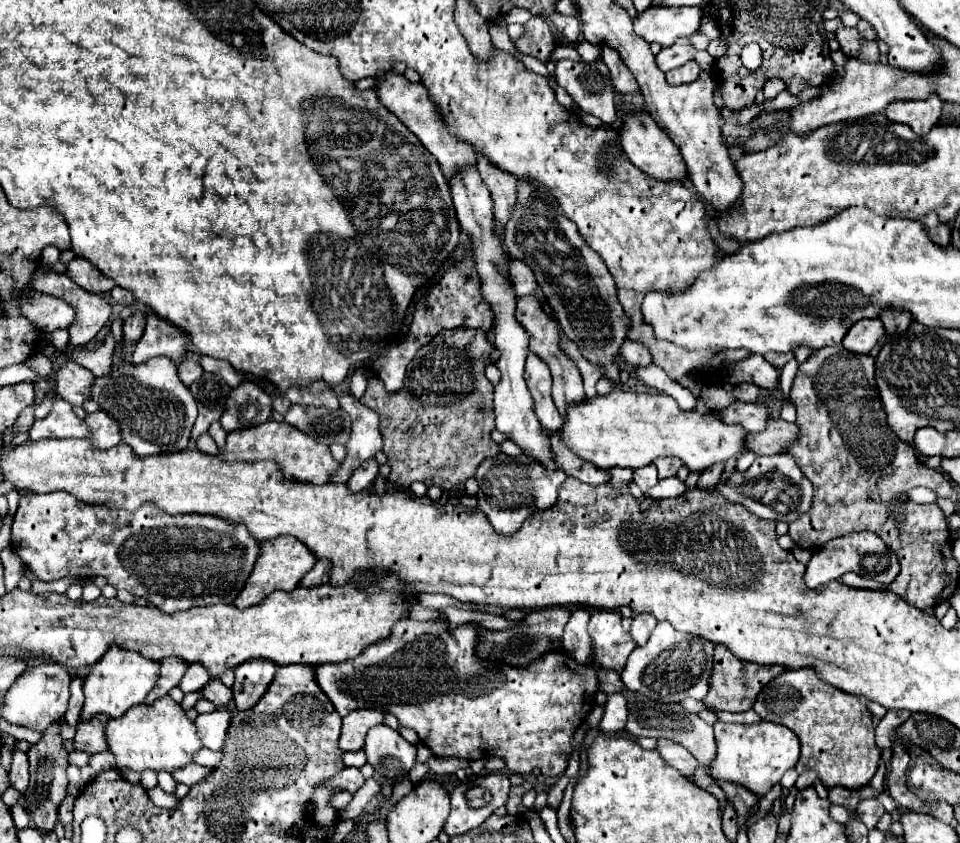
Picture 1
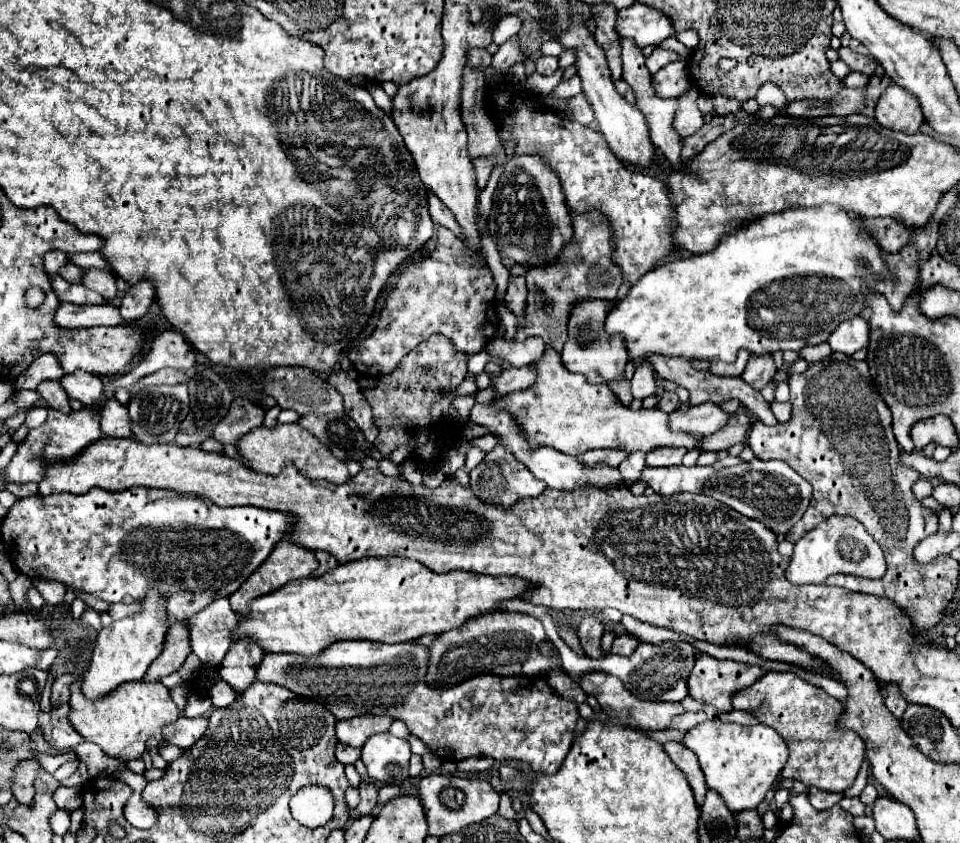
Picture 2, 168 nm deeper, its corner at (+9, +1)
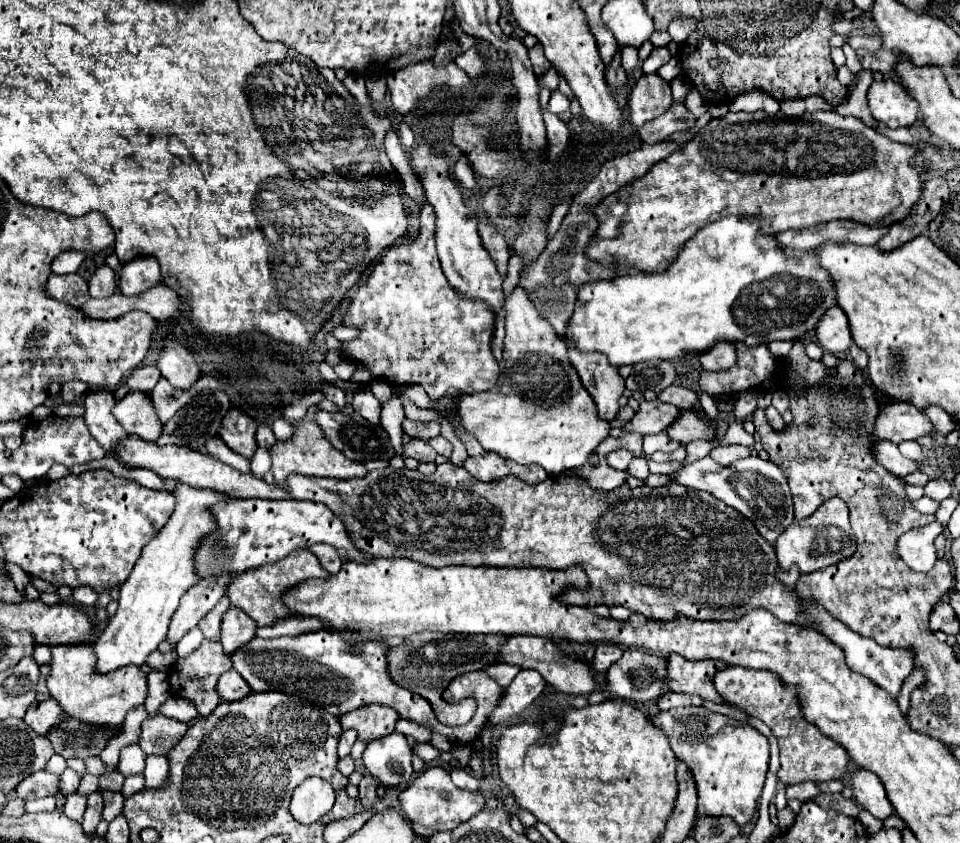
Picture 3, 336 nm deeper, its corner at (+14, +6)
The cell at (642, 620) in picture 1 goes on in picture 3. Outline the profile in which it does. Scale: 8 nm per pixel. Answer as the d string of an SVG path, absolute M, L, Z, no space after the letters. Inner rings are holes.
M610 642L596 644L596 656L594 656L594 664L592 666L600 674L610 664L614 664L616 660L620 660L620 656L622 656L622 648L618 644L610 644Z

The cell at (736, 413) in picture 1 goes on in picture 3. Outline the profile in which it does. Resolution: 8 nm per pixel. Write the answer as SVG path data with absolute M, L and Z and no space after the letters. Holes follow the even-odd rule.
M644 400L640 402L640 410L634 414L630 424L626 426L628 432L638 434L658 434L668 430L674 420L680 416L680 408L674 404L666 404L660 400Z

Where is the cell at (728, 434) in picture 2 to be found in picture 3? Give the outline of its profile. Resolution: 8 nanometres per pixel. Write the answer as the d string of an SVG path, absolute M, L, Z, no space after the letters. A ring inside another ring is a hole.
M684 410L682 416L670 426L668 436L686 446L694 440L714 440L718 436L718 426L714 422L702 422L692 410Z

